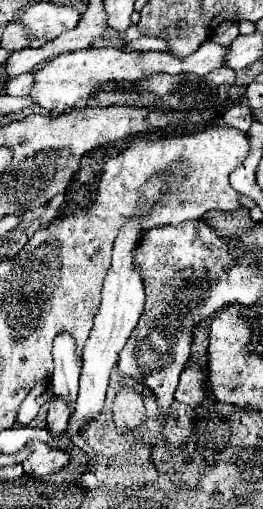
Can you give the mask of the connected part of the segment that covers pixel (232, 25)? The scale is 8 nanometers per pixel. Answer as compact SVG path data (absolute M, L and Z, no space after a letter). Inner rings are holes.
M225 21L225 23L221 23L221 25L213 31L211 41L219 43L219 45L231 45L231 43L237 39L237 35L239 35L239 23L235 23L235 21Z

